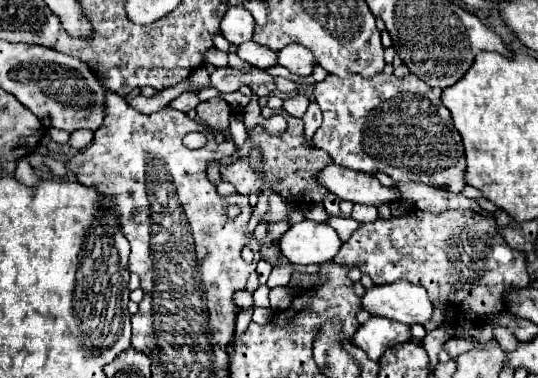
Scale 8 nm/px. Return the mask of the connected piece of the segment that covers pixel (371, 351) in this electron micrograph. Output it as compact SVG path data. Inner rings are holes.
M372 316L366 324L358 328L354 334L354 344L362 346L370 358L378 360L388 348L394 344L408 342L412 338L408 324L398 324L394 320L386 320L382 316Z

